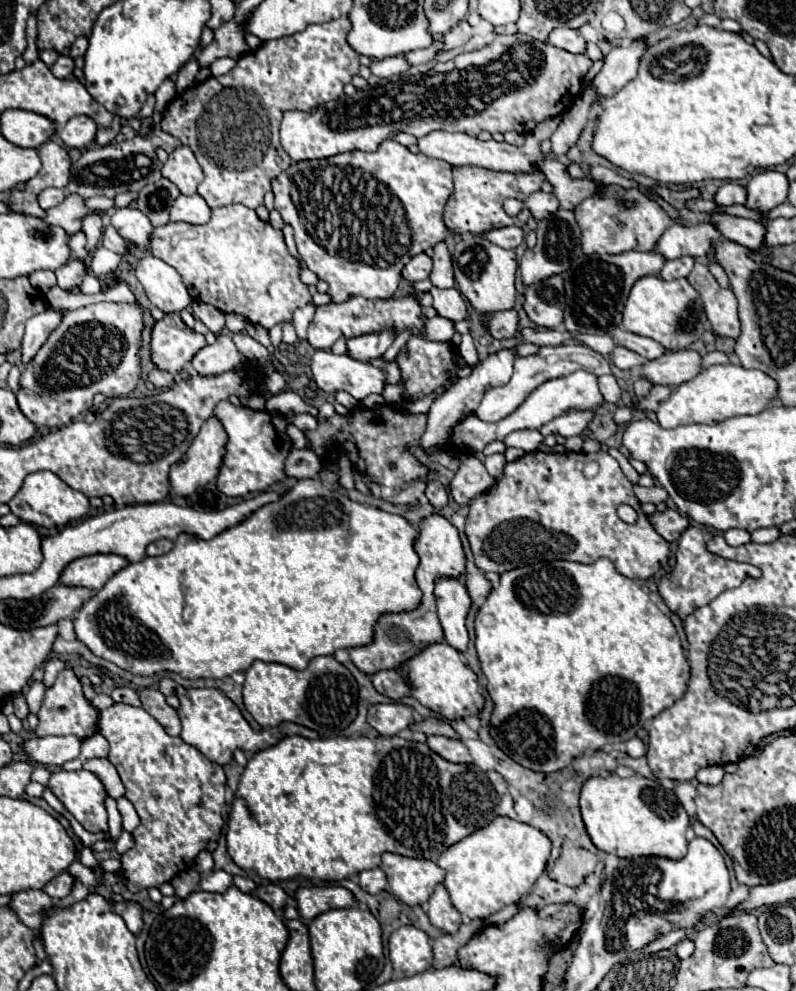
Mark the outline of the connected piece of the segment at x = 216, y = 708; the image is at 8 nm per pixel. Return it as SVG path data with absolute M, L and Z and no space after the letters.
M188 687L186 693L180 697L178 717L182 721L182 739L188 745L194 745L198 751L202 751L210 761L216 761L220 765L228 765L236 749L242 749L244 753L258 753L262 749L276 745L286 735L302 735L308 739L316 739L316 733L312 729L306 729L296 723L282 723L278 725L278 731L268 729L268 731L256 733L242 717L240 709L222 691L212 687L202 687L202 689Z

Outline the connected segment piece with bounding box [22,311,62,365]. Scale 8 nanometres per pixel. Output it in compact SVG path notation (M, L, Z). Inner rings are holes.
M44 311L34 315L28 323L26 323L26 333L22 339L22 363L28 365L34 359L34 353L38 353L38 349L46 343L48 335L60 325L62 313L58 311Z

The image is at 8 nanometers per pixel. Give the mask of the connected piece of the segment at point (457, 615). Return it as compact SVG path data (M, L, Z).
M438 579L434 593L446 643L464 653L468 645L466 615L470 609L470 595L458 579Z

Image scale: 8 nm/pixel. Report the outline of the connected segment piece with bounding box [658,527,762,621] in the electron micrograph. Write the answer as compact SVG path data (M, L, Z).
M688 527L678 541L674 569L658 579L658 593L664 599L664 603L668 605L668 609L684 621L690 613L694 613L694 609L700 609L700 607L708 605L720 593L742 585L742 581L746 577L758 579L760 575L762 575L760 569L754 565L728 561L728 559L722 559L722 557L710 553L706 549L706 539L704 539L702 529L700 527Z

